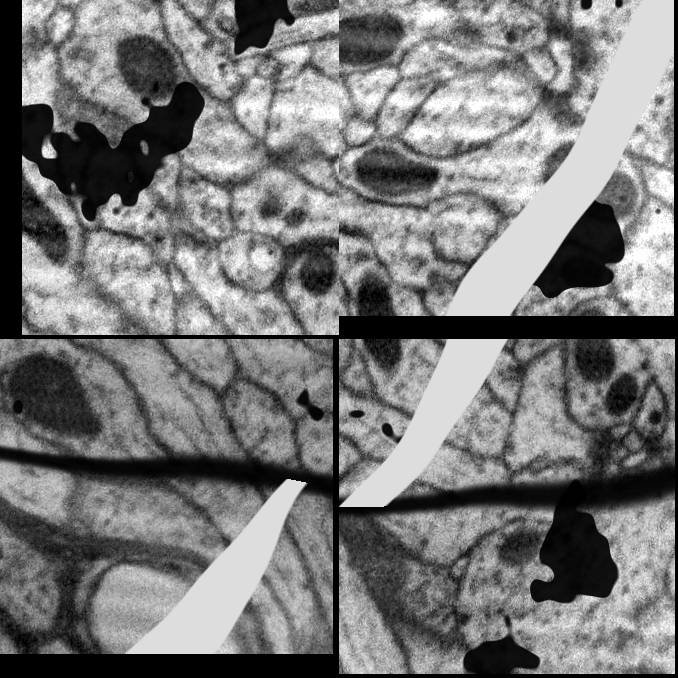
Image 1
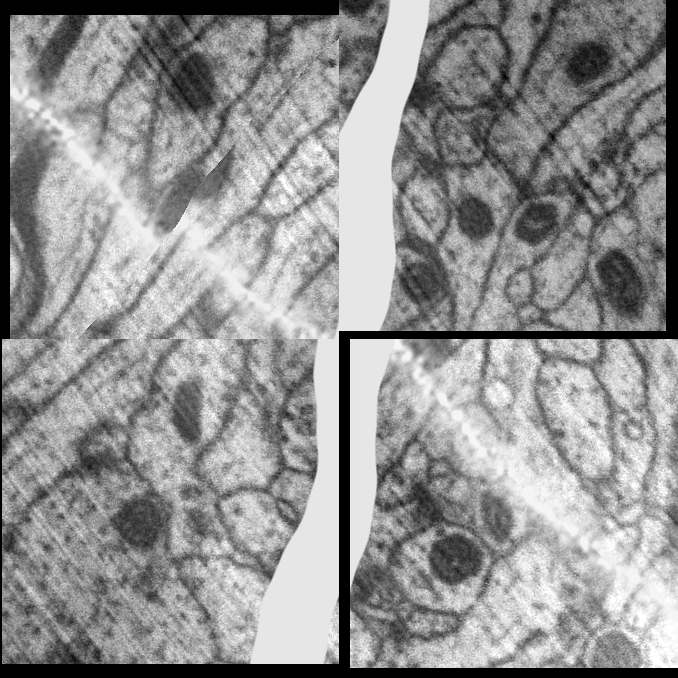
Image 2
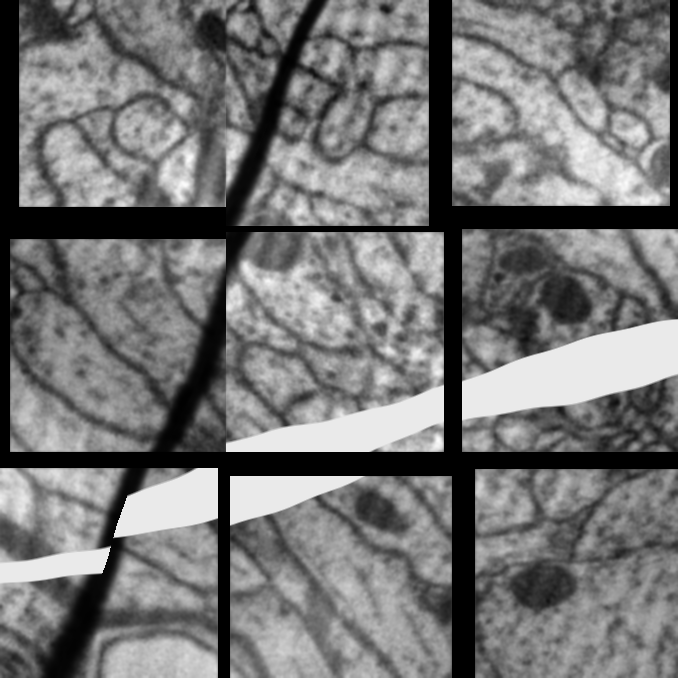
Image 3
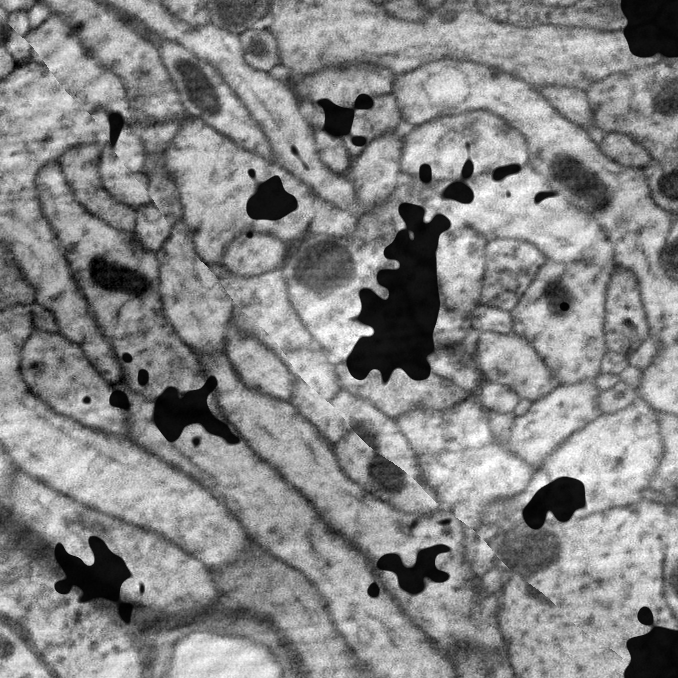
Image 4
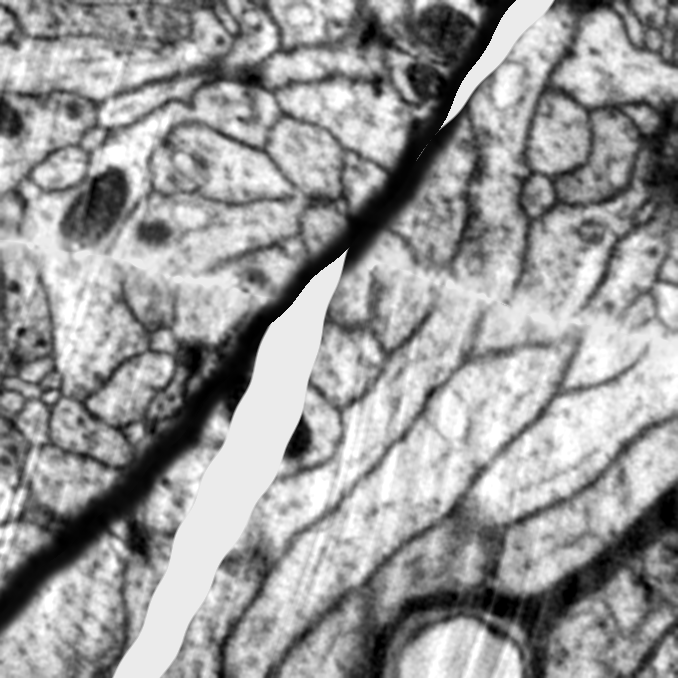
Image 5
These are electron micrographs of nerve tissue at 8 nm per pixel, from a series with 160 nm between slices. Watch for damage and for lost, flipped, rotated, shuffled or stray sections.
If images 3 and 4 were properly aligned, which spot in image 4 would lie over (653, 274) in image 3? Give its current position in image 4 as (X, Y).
(641, 272)

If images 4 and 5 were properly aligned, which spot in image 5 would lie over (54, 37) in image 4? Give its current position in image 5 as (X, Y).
(613, 41)

